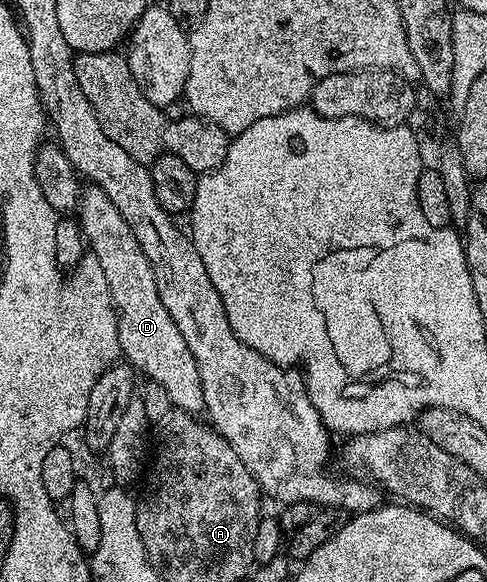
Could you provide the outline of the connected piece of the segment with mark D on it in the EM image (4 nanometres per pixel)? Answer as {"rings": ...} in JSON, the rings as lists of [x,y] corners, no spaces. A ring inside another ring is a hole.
{"rings":[[[88,184],[81,189],[79,214],[80,230],[84,233],[85,240],[88,241],[87,249],[96,257],[98,264],[102,264],[102,272],[106,275],[106,284],[110,288],[112,297],[112,307],[116,309],[116,323],[123,357],[147,381],[162,384],[162,388],[166,388],[166,396],[170,396],[175,409],[199,415],[204,410],[204,393],[202,392],[202,380],[198,376],[198,364],[194,364],[194,356],[190,353],[190,348],[186,348],[186,339],[182,337],[182,332],[178,332],[178,324],[174,324],[170,312],[166,312],[166,304],[162,304],[162,296],[158,296],[154,268],[150,268],[150,260],[146,260],[146,252],[142,252],[142,244],[138,244],[138,236],[134,236],[122,212],[114,208],[114,200],[110,200],[110,196],[106,196],[106,192],[102,192],[100,186]]]}

